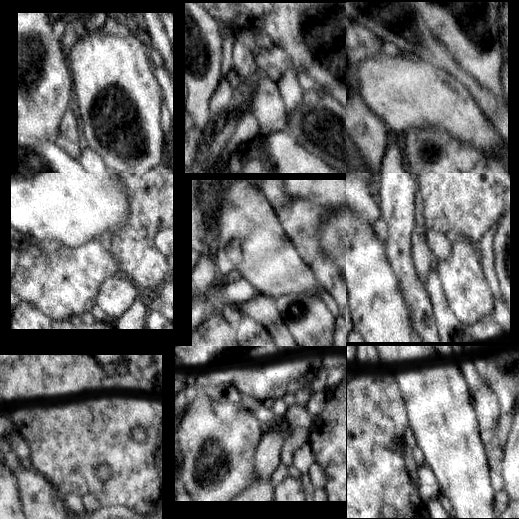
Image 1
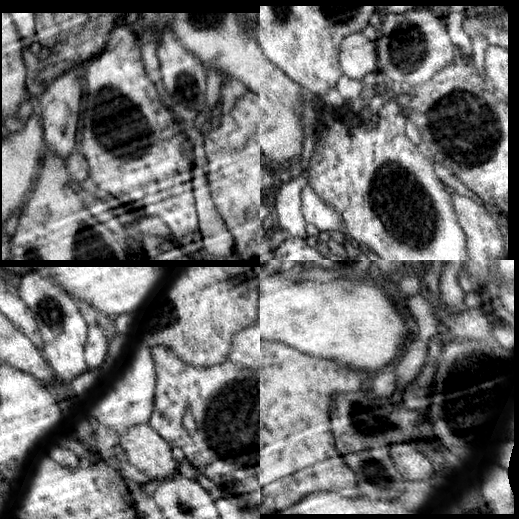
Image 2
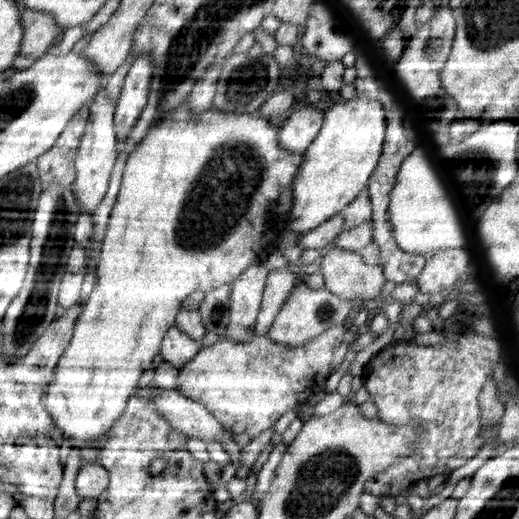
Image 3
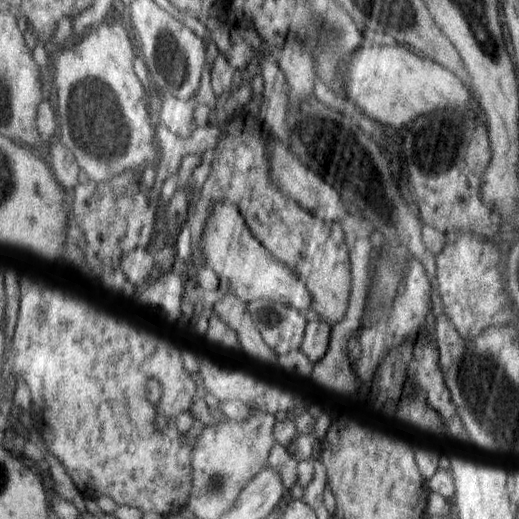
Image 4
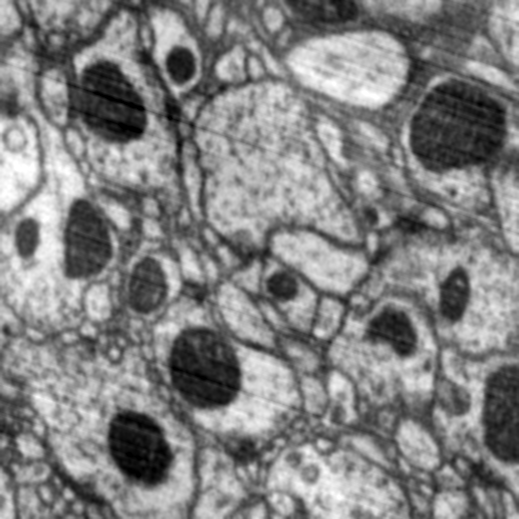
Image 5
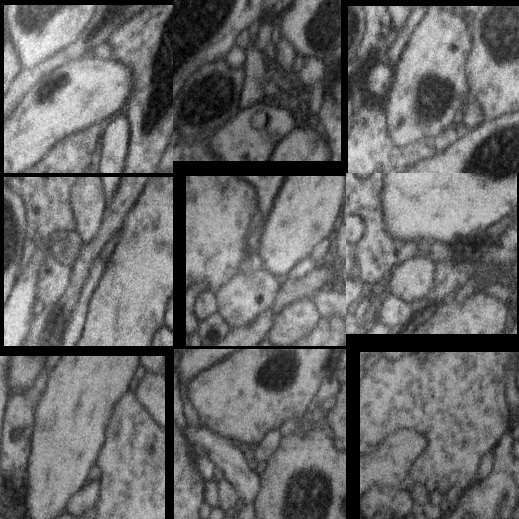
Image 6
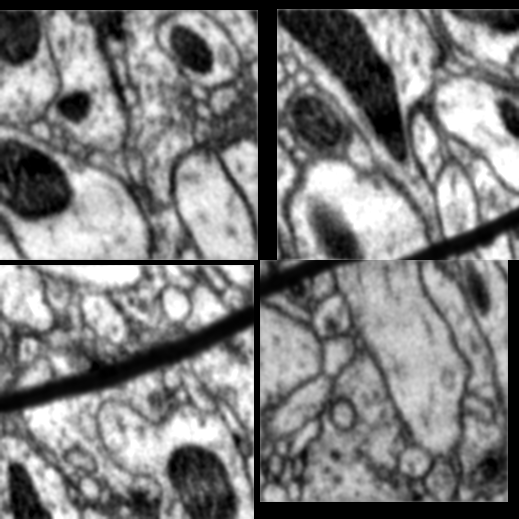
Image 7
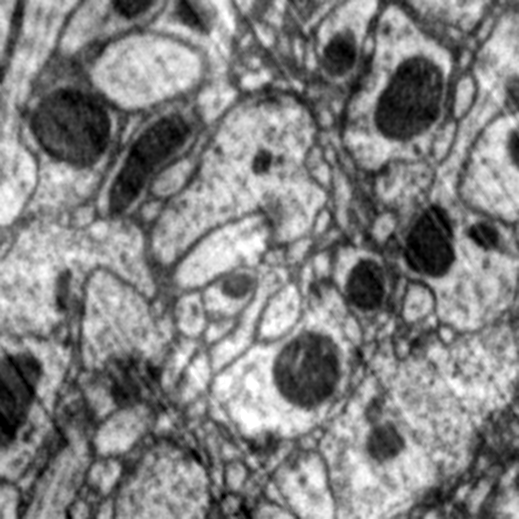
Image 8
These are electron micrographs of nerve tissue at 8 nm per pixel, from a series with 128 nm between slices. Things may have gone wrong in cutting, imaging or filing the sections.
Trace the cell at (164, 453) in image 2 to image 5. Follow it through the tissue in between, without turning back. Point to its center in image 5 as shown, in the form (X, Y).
(417, 445)

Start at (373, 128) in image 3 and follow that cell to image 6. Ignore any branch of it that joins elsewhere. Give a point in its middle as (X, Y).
(310, 201)

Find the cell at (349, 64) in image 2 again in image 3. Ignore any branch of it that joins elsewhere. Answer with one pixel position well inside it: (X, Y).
(444, 269)

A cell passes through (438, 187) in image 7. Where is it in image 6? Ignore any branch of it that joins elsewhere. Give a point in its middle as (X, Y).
(87, 201)

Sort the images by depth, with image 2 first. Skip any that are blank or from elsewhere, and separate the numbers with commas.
2, 5, 8, 4, 1, 6, 7, 3

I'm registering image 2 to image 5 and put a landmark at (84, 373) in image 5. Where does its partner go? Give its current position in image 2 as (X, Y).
(344, 127)

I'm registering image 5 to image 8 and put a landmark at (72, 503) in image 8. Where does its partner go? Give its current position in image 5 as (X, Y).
(446, 503)

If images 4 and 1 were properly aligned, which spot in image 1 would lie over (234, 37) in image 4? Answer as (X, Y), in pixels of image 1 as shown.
(250, 35)

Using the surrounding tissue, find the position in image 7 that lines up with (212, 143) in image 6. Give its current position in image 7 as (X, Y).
(323, 181)

